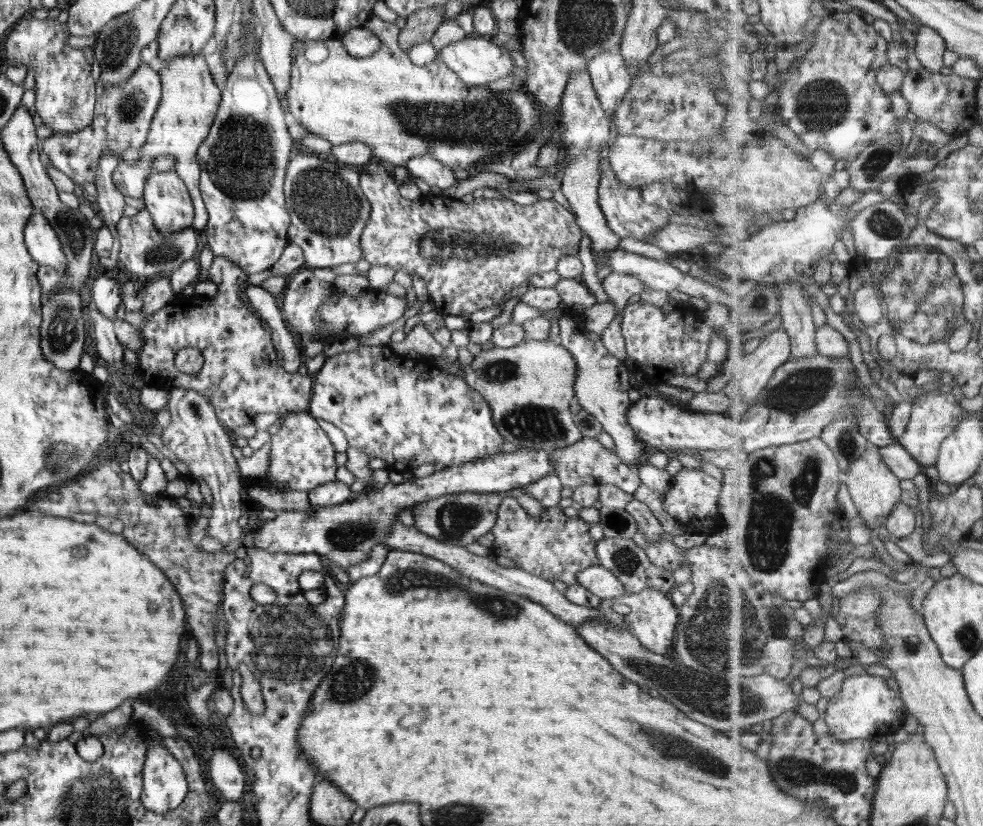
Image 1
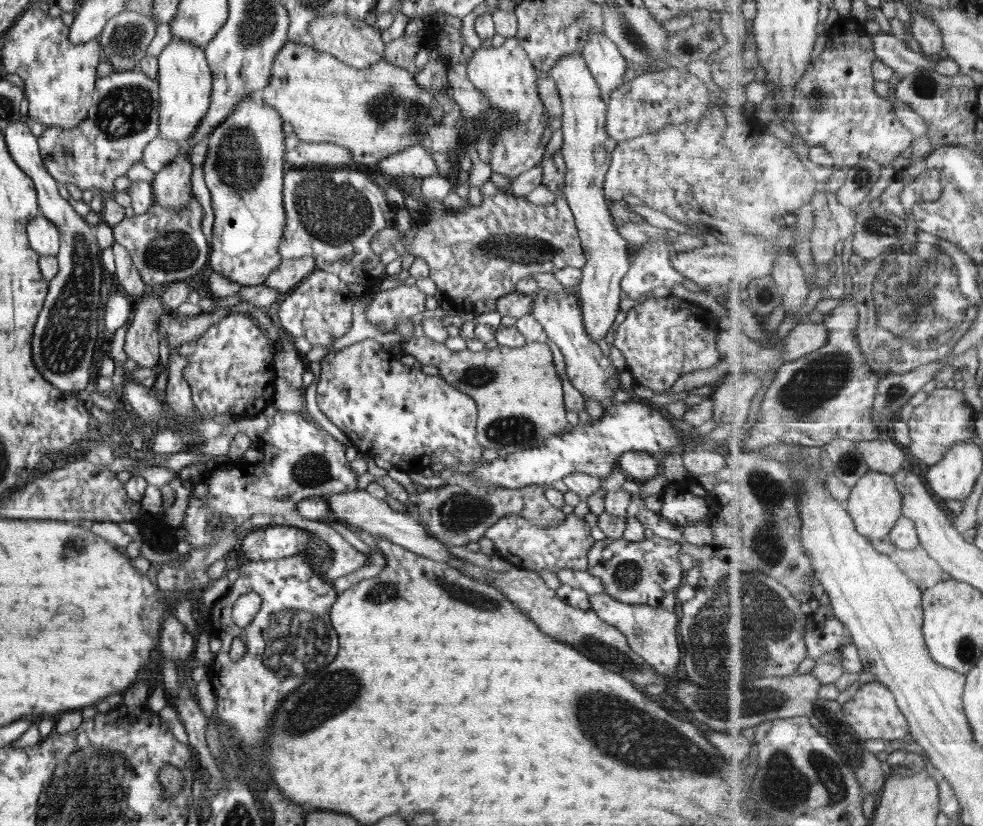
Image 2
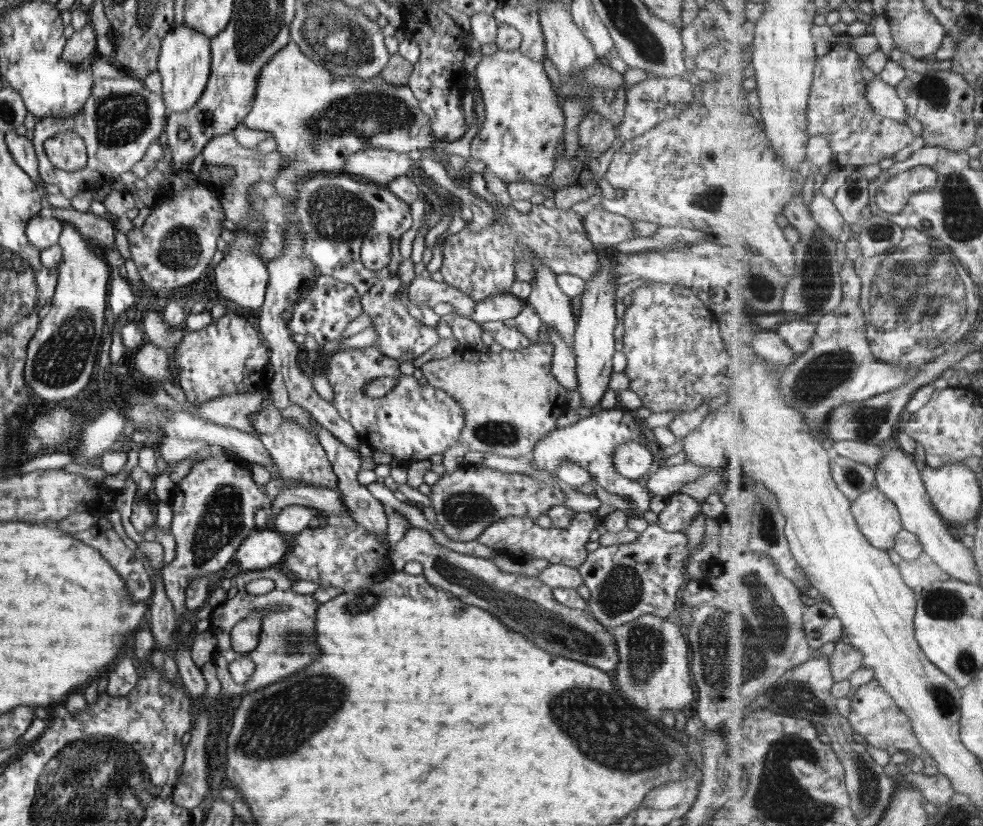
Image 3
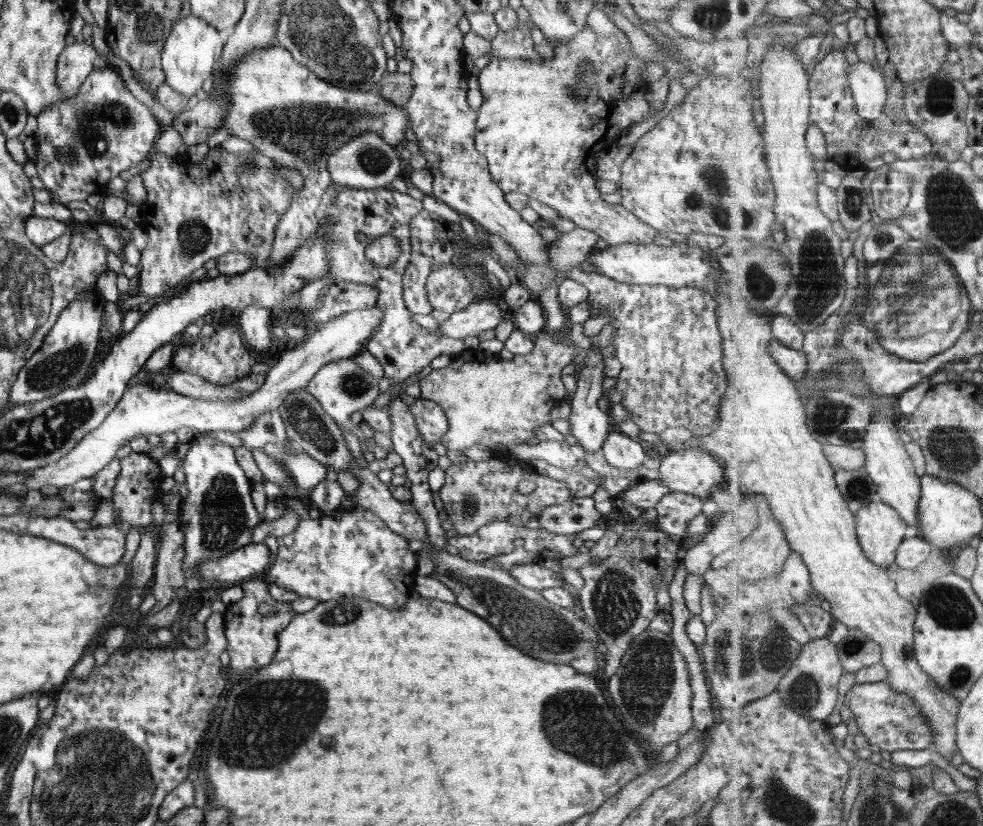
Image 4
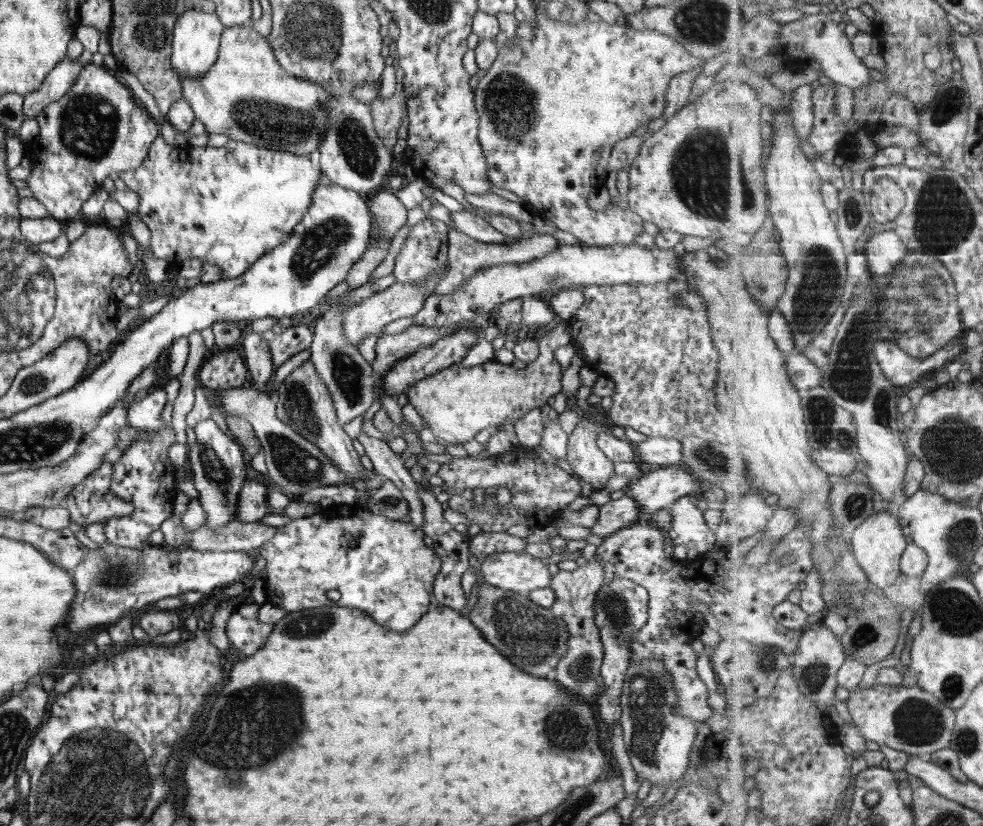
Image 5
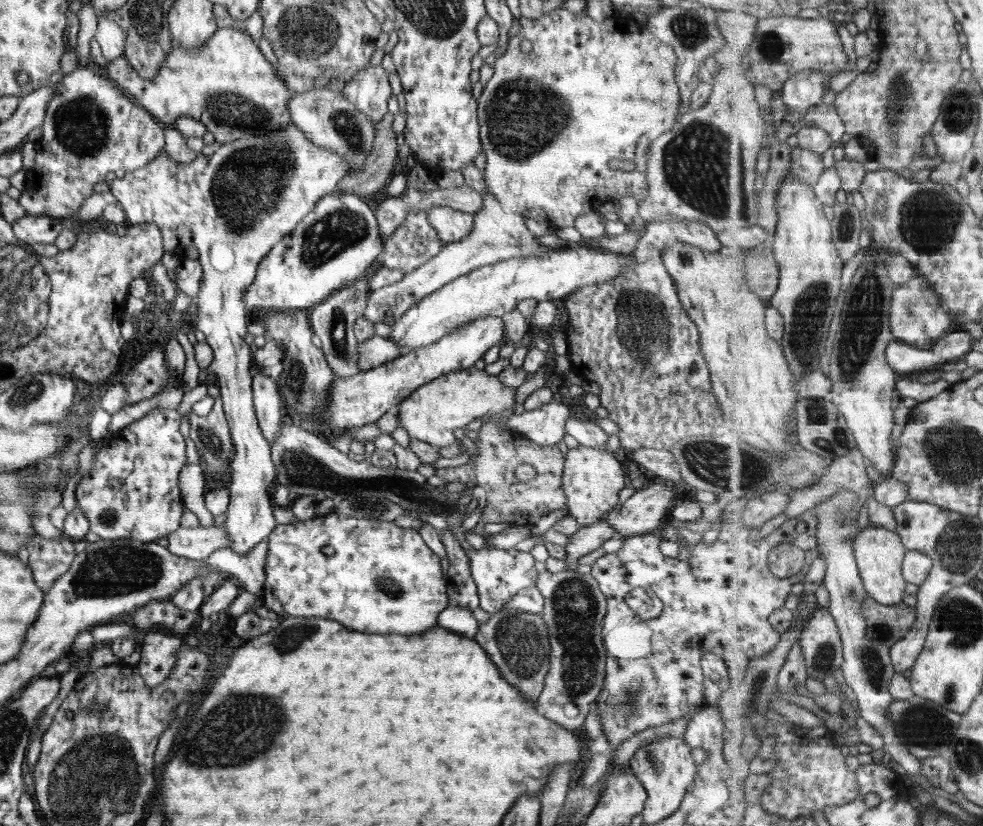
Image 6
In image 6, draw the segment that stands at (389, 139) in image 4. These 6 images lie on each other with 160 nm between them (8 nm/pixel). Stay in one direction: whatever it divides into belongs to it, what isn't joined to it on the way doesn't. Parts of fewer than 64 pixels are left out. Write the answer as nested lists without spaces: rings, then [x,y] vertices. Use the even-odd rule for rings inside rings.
[[[234,27],[218,28],[198,51],[173,45],[152,80],[140,78],[124,58],[109,62],[103,69],[127,97],[156,120],[175,128],[175,120],[188,115],[204,124],[219,144],[269,134],[292,124],[288,103],[295,93],[266,60],[252,36]]]

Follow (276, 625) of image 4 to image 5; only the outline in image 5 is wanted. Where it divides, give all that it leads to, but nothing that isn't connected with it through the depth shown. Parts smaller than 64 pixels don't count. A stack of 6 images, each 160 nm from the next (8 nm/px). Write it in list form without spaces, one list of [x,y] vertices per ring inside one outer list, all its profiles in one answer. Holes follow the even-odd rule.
[[[253,599],[247,602],[238,601],[229,617],[225,632],[229,642],[245,656],[252,656],[267,641],[275,623],[263,623],[258,620],[261,604]]]

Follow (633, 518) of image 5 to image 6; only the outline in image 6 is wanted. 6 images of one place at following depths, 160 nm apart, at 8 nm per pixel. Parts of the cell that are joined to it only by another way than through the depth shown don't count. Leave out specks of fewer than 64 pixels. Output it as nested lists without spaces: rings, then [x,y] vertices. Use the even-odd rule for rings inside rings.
[[[606,516],[594,524],[589,524],[569,537],[568,544],[564,547],[566,551],[565,560],[570,567],[567,570],[576,570],[579,565],[576,561],[581,556],[602,548],[602,544],[609,538],[617,537],[617,530],[608,522]]]

